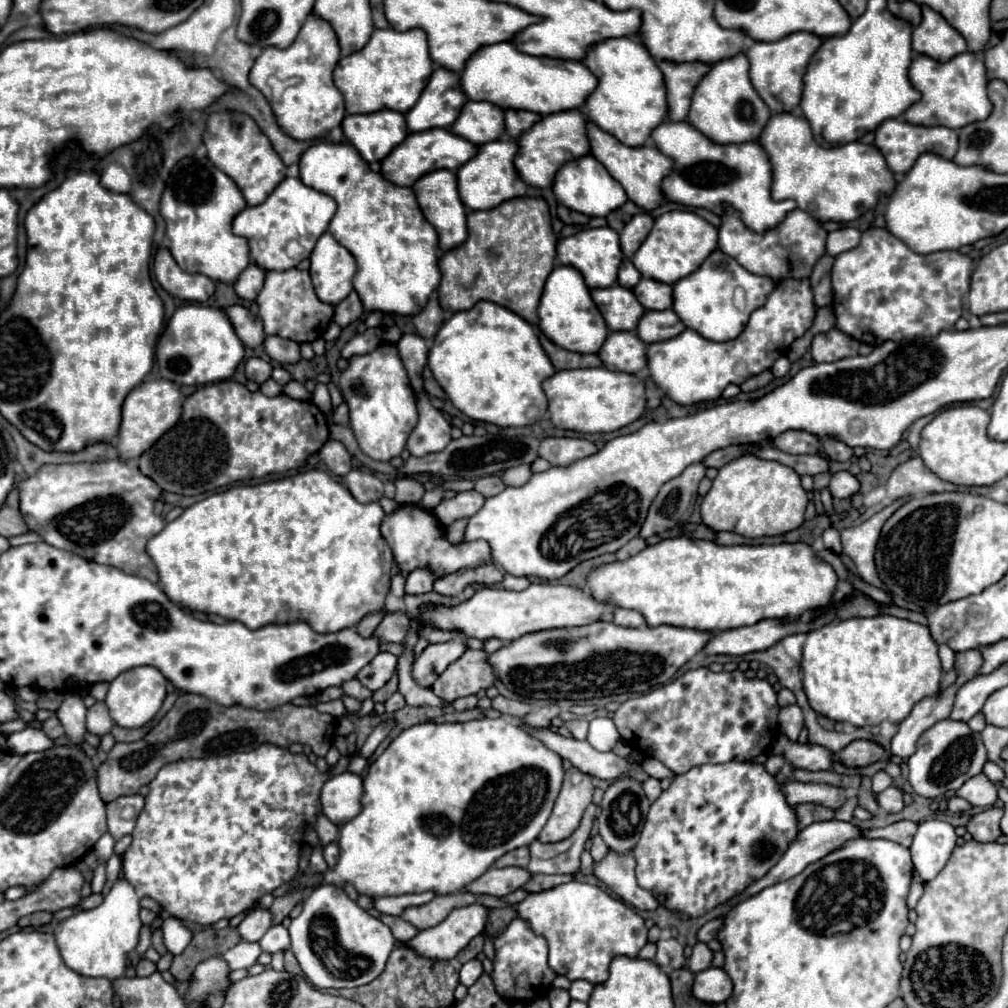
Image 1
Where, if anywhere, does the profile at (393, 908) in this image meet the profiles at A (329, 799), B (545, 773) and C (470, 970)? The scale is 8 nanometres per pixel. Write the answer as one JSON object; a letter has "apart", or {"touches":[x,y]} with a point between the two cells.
{"A":"apart","B":{"touches":[406,893]},"C":"apart"}

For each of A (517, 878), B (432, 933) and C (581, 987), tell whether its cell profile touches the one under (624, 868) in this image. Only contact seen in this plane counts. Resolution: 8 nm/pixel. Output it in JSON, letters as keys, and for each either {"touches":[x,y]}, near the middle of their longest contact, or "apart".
{"A":"apart","B":"apart","C":"apart"}

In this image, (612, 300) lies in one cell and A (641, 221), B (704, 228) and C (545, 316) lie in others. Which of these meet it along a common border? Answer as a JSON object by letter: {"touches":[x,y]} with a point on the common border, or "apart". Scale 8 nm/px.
{"A":"apart","B":"apart","C":{"touches":[599,311]}}

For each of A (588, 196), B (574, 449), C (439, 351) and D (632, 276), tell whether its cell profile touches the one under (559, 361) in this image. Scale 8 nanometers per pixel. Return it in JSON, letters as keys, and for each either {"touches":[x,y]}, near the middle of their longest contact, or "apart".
{"A":"apart","B":"apart","C":{"touches":[544,351]},"D":"apart"}

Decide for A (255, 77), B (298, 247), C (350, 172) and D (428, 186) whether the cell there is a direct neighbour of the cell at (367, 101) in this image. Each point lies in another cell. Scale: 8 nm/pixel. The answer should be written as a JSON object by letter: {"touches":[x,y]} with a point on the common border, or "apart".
{"A":{"touches":[336,86]},"B":"apart","C":"apart","D":"apart"}

